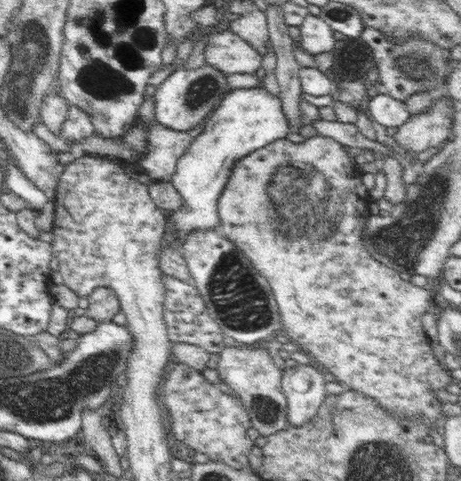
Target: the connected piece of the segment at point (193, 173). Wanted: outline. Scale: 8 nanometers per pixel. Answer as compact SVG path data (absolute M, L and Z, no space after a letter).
M264 87L231 88L229 94L223 96L221 103L214 108L213 113L208 115L203 122L202 131L189 144L187 152L177 161L176 172L169 181L177 189L179 197L183 199L183 208L171 210L172 215L170 217L175 230L186 235L183 240L195 229L215 229L220 225L217 201L220 199L221 192L224 191L224 186L231 176L236 160L247 156L258 148L266 147L267 144L273 141L285 139L285 136L291 131L289 119L284 113L280 98L272 96Z

